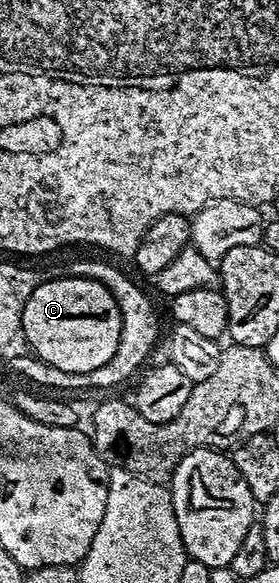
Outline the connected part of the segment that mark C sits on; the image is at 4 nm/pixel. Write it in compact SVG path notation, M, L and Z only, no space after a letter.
M52 279L42 281L30 293L26 301L26 309L22 313L24 336L28 342L31 354L41 359L41 364L47 365L54 371L65 371L71 375L85 375L94 369L102 369L110 357L118 349L120 340L120 310L106 285L93 279Z

